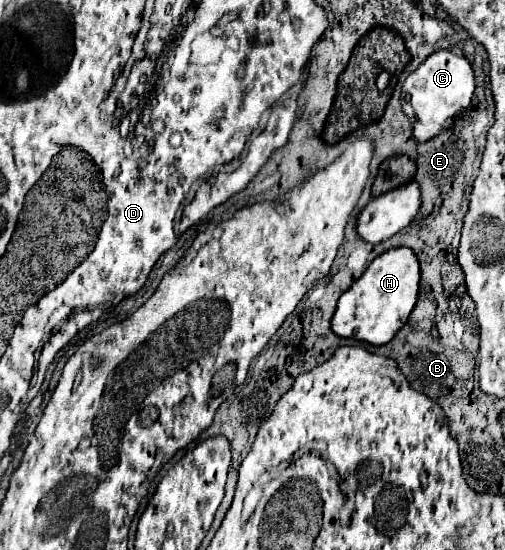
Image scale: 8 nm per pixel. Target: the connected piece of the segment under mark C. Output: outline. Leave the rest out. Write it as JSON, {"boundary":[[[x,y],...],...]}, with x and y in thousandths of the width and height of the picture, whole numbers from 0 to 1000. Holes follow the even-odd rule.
{"boundary":[[[865,93],[850,100],[826,129],[818,129],[798,151],[794,195],[818,227],[822,256],[850,256],[881,235],[881,220],[909,213],[933,187],[941,165],[941,140],[929,111],[917,100],[893,93]],[[810,173],[810,187],[806,187]]]}

